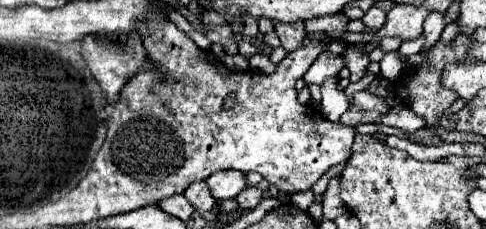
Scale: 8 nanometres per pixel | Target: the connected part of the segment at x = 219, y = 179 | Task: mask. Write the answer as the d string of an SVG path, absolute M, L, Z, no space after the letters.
M220 171L212 173L206 179L206 185L210 187L210 193L216 201L224 201L234 199L246 187L246 177L240 171Z

